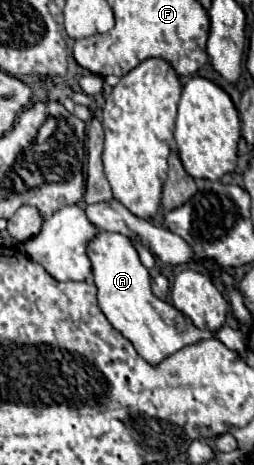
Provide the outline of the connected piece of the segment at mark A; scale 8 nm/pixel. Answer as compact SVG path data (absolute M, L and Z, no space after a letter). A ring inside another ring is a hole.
M98 231L96 237L88 243L86 253L92 261L92 275L98 287L98 305L102 313L112 323L112 327L116 327L126 339L134 343L136 351L148 363L156 365L166 355L176 353L178 349L192 345L196 341L212 337L208 331L200 331L192 323L186 323L184 331L178 331L174 323L176 323L176 317L182 317L182 315L176 313L176 309L170 303L152 295L148 269L140 263L138 253L128 237L120 233Z

